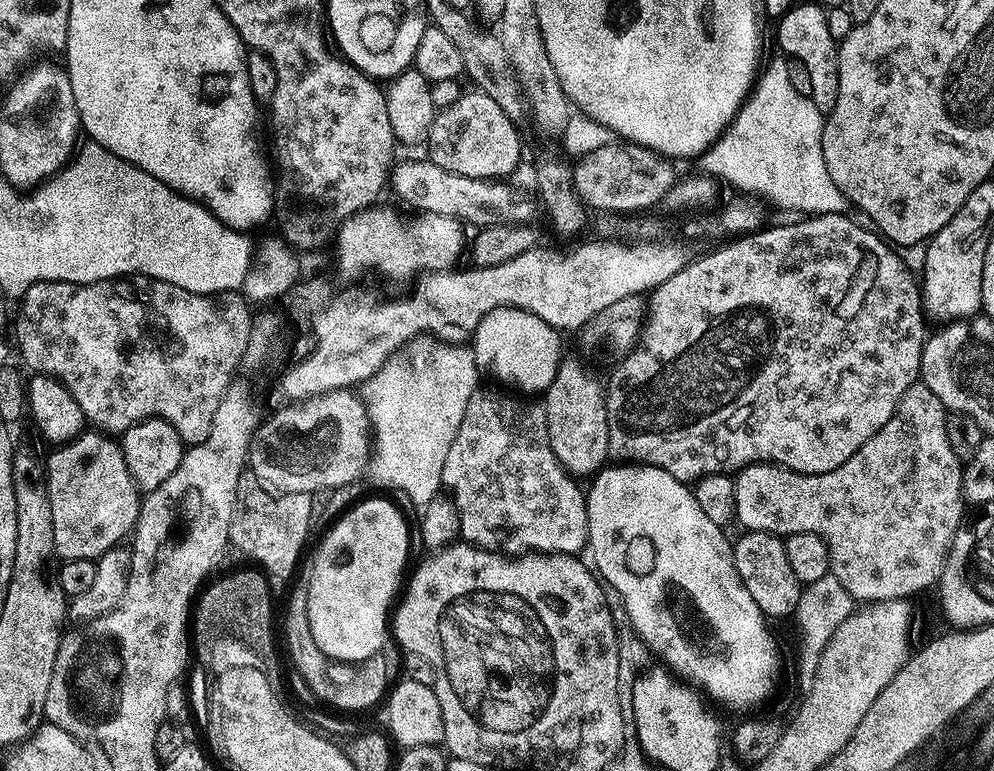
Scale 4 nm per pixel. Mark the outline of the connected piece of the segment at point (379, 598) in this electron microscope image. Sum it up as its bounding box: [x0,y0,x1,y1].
[306,498,408,662]

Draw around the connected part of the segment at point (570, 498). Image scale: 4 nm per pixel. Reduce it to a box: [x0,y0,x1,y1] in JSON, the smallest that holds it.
[442,390,588,554]

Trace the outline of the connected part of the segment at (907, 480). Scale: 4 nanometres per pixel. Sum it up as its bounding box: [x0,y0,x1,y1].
[734,426,965,602]

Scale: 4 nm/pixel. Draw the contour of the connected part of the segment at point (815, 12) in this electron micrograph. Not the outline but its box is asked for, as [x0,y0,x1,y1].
[776,4,840,114]

